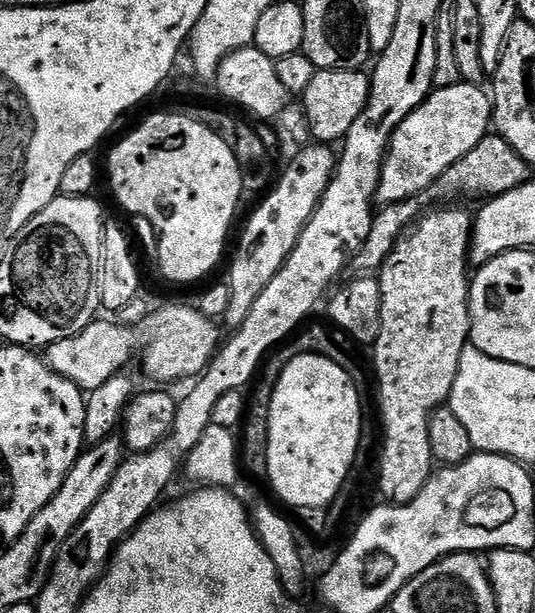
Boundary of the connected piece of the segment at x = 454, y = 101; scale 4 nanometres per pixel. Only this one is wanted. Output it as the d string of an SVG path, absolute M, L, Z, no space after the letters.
M460 81L455 86L434 89L428 100L415 108L415 112L411 112L411 116L407 116L393 133L381 169L377 202L388 204L424 195L440 174L447 172L451 164L467 156L475 144L485 139L492 121L493 103L482 87Z

